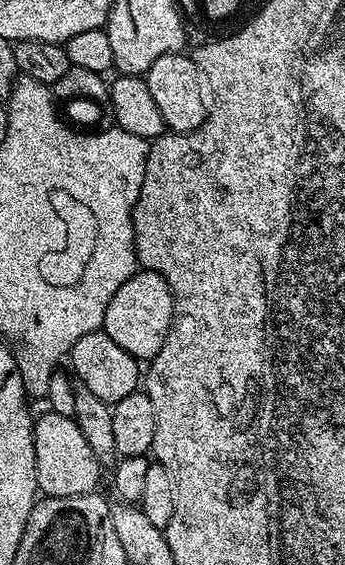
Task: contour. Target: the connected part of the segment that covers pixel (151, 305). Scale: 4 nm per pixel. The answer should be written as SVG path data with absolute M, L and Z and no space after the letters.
M139 268L117 292L113 292L113 300L109 300L109 308L105 308L105 320L101 327L109 340L114 340L120 348L125 348L129 356L137 360L150 360L161 352L171 324L175 320L175 301L167 281L150 268Z

